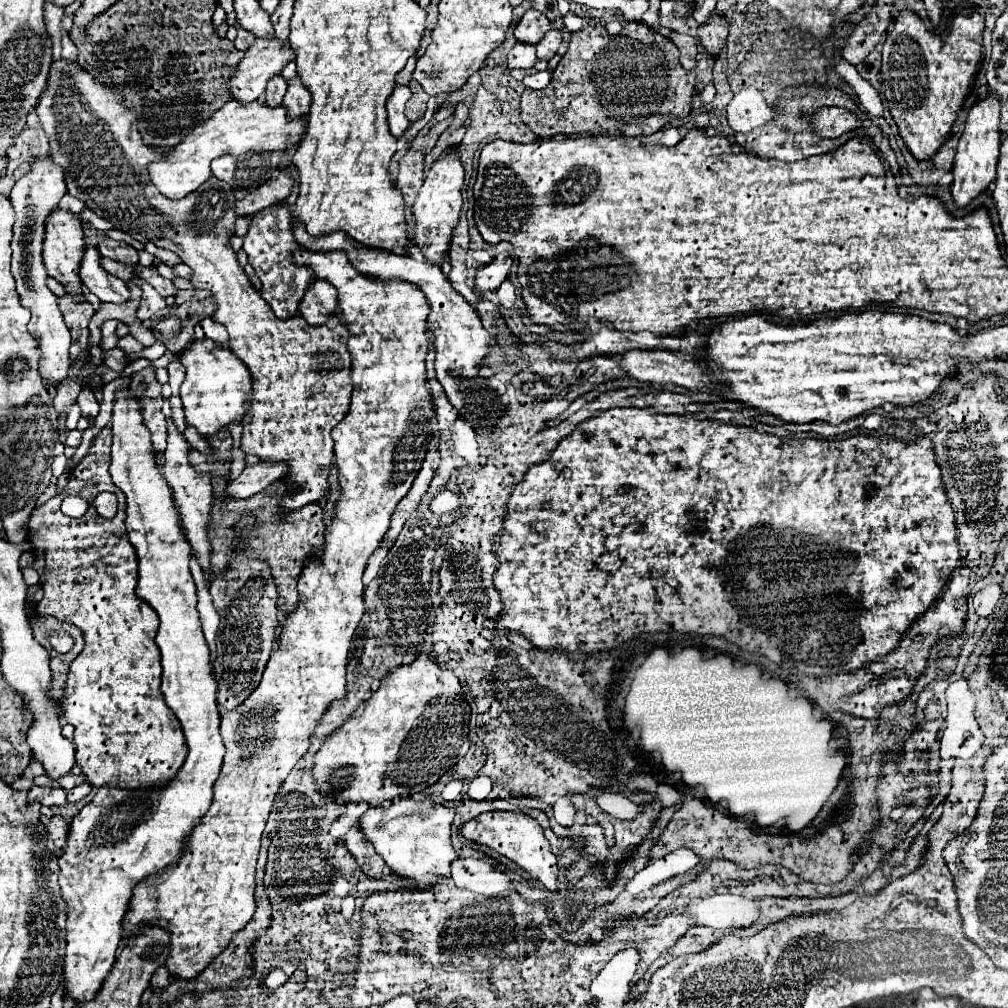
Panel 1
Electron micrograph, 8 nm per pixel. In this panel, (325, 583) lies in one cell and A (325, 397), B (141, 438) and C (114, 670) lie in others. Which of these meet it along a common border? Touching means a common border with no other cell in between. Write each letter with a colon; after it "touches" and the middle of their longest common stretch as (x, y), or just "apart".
A: touches (351, 391)
B: touches (191, 831)
C: apart

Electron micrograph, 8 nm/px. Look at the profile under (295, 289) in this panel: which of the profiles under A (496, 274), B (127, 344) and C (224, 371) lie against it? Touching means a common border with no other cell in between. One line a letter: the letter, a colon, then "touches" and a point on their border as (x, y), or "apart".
A: apart
B: apart
C: apart

